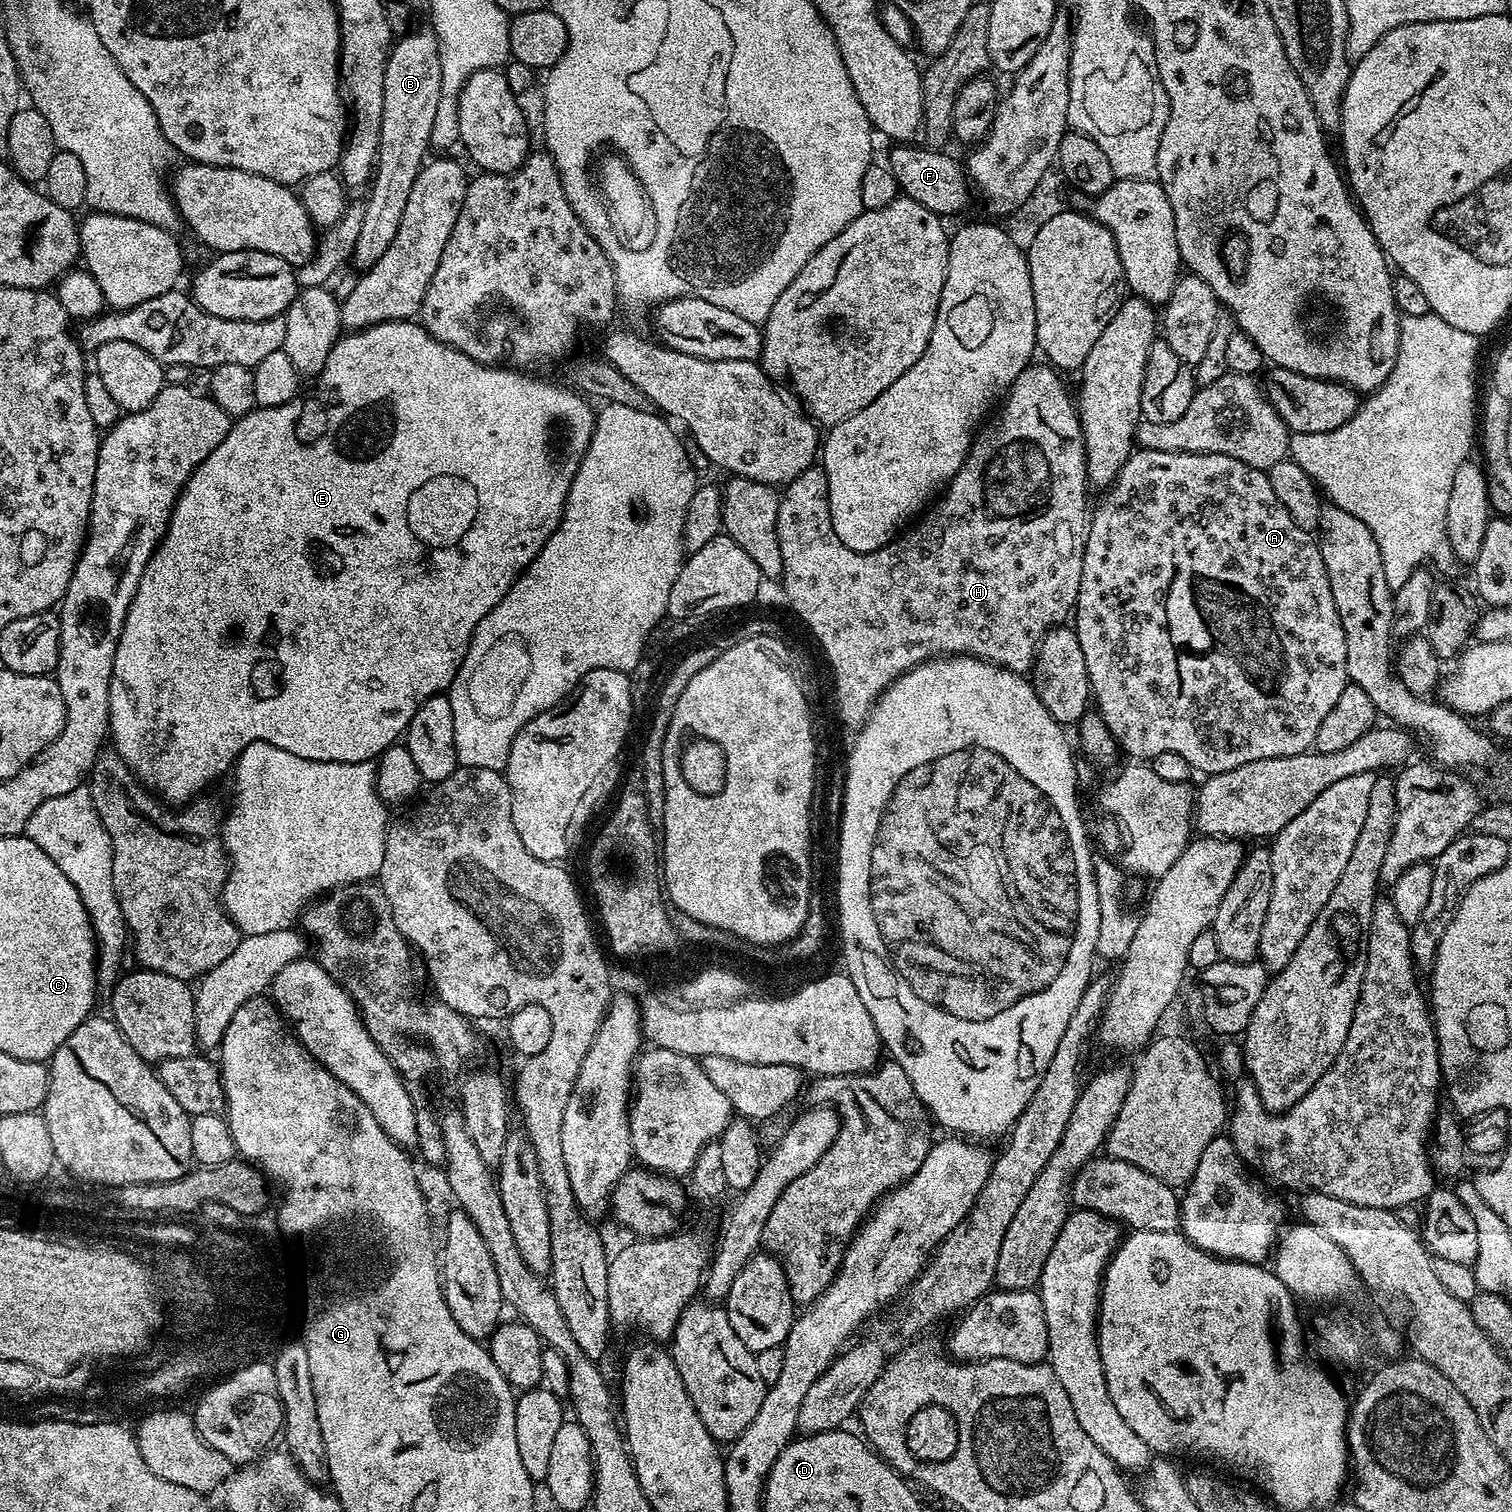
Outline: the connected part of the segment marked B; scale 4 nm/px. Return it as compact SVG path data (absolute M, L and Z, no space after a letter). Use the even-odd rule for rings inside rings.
M424 26L417 32L416 29L410 30L399 37L388 53L382 90L380 145L376 151L374 177L370 182L372 193L364 200L366 216L354 253L354 263L360 270L372 268L374 262L386 254L390 242L394 242L410 190L429 155L430 129L434 126L434 118L438 118L442 70L446 67L445 61L440 61L440 48L442 44L435 32L431 27Z

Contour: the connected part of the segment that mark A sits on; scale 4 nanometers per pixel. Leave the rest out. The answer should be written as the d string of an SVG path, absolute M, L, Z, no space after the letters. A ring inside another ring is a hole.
M1140 448L1133 451L1132 457L1122 466L1118 478L1107 489L1104 505L1093 511L1088 526L1088 537L1082 558L1082 586L1078 590L1078 598L1074 609L1074 627L1078 634L1078 642L1082 642L1082 654L1086 654L1086 674L1092 687L1091 699L1098 709L1098 715L1106 722L1110 734L1116 739L1119 751L1124 752L1136 762L1150 762L1158 754L1179 754L1190 762L1197 772L1213 776L1226 770L1238 770L1238 766L1246 766L1246 762L1258 762L1262 758L1291 758L1294 754L1309 751L1316 743L1318 726L1322 726L1322 718L1334 710L1334 702L1342 695L1342 690L1350 682L1346 670L1346 634L1342 630L1342 622L1338 618L1338 610L1334 606L1334 594L1330 590L1330 578L1326 574L1326 562L1322 562L1320 545L1313 533L1302 530L1290 514L1286 514L1286 506L1278 502L1274 490L1270 490L1268 473L1265 469L1246 466L1246 462L1238 462L1238 458L1230 458L1226 454L1202 454L1201 452L1167 452L1166 450L1150 450Z

